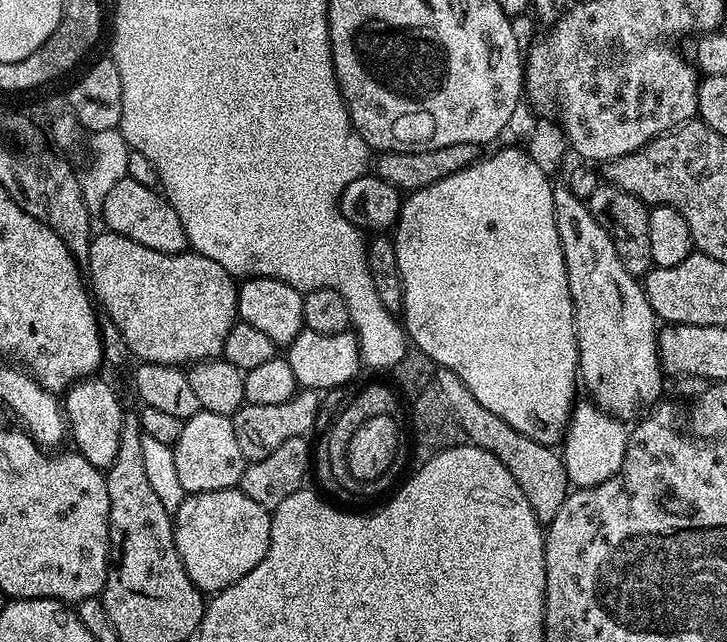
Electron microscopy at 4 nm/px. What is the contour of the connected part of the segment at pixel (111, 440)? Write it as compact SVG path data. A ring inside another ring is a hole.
M101 378L77 380L68 389L62 400L62 407L70 425L70 436L76 439L75 447L95 468L107 470L116 460L120 446L120 431L125 409L120 408L116 392Z

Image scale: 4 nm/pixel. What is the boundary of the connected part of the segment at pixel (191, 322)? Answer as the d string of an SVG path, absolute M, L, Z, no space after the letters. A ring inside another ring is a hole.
M100 230L92 237L86 276L102 312L104 307L103 315L112 320L118 330L122 330L122 338L126 338L129 353L137 361L146 364L180 366L185 363L183 360L191 361L192 352L188 347L192 340L196 340L197 361L219 357L224 350L226 334L238 320L237 281L222 266L218 266L218 262L191 250L179 254L162 254L117 232Z

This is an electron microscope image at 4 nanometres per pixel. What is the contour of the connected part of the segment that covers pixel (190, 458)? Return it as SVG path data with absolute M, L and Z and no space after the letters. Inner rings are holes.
M203 410L183 421L172 453L174 466L178 470L178 482L182 482L185 494L236 488L246 467L242 450L238 450L238 438L234 434L231 419Z

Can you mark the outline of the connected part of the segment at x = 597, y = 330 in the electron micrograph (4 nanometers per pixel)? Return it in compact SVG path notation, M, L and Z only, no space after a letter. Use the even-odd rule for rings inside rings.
M564 182L553 187L552 197L556 211L556 229L564 251L564 265L568 271L568 289L572 295L579 375L583 383L584 380L588 383L588 388L592 391L591 399L604 411L611 412L617 418L632 415L635 417L651 409L661 399L660 387L666 381L660 366L660 357L656 354L658 317L646 298L641 281L631 276L626 266L622 266L610 234L589 210L587 203L579 200Z

